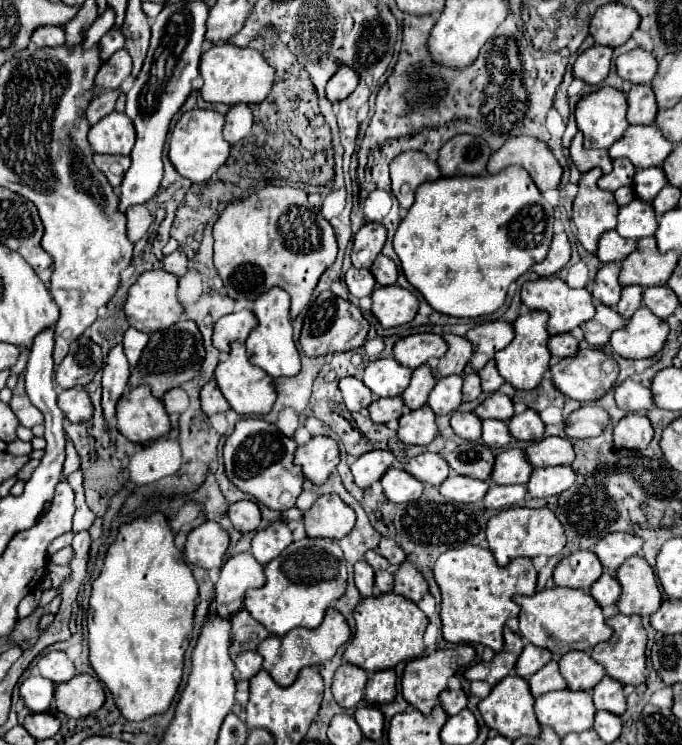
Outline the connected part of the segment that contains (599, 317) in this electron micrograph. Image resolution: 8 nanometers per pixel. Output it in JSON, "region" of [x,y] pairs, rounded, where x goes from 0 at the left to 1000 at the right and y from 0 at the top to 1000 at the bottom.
{"region":[[[877,408],[874,411],[874,424],[856,435],[850,435],[856,446],[856,456],[865,464],[886,464],[894,456],[894,448],[906,440],[915,440],[915,427],[900,419],[900,413]]]}

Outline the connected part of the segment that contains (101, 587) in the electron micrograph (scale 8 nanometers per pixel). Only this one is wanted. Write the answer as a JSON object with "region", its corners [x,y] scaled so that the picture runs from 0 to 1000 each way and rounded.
{"region":[[[238,687],[199,695],[173,709],[167,728],[155,738],[150,768],[135,781],[126,835],[132,891],[164,929],[170,948],[185,966],[211,966],[223,958],[238,958],[246,953],[267,915],[270,878],[282,859],[287,803],[290,784],[279,760],[267,749],[267,741],[258,736],[255,714]]]}

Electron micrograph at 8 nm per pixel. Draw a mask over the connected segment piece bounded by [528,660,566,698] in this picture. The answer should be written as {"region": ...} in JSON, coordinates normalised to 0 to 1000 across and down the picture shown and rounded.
{"region":[[[806,886],[806,891],[801,891],[786,905],[780,905],[774,918],[777,918],[777,929],[780,929],[783,937],[789,937],[798,929],[830,923],[830,915],[827,915],[824,905],[818,902],[818,889],[815,886]]]}

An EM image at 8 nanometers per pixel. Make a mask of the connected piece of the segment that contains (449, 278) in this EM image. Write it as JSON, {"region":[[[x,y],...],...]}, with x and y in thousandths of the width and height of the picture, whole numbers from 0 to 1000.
{"region":[[[745,223],[742,228],[730,231],[730,234],[707,234],[707,236],[666,236],[666,239],[645,239],[636,244],[628,244],[622,250],[616,250],[610,255],[610,271],[604,274],[604,279],[598,282],[598,287],[589,293],[581,314],[578,314],[578,338],[587,346],[589,362],[595,376],[619,392],[619,397],[625,400],[625,405],[645,421],[657,421],[657,424],[672,424],[672,427],[698,427],[698,424],[710,424],[710,421],[721,421],[727,419],[742,400],[742,389],[745,384],[765,370],[777,357],[783,357],[786,352],[798,349],[798,344],[804,341],[812,309],[812,279],[795,266],[792,255],[786,252],[786,247],[780,244],[780,239],[774,236],[774,231],[762,223]]]}

